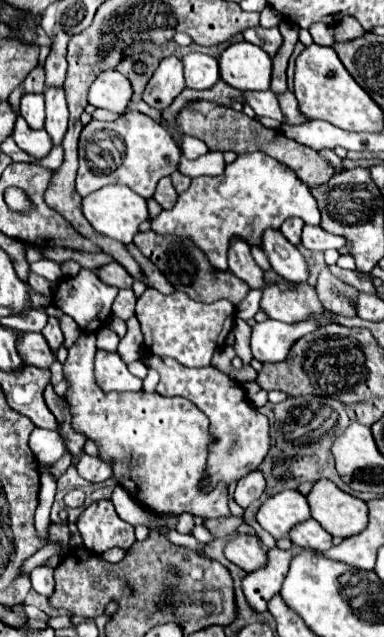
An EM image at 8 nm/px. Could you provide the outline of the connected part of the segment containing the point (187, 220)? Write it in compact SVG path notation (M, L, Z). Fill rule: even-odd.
M245 152L227 164L221 176L193 178L191 188L179 194L175 208L153 218L153 230L159 234L177 234L191 238L217 270L227 270L227 248L231 236L241 236L249 244L261 244L265 228L279 228L287 218L299 216L305 224L319 226L321 212L295 172L265 152Z

